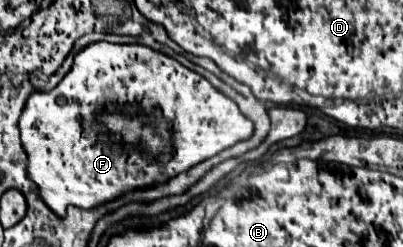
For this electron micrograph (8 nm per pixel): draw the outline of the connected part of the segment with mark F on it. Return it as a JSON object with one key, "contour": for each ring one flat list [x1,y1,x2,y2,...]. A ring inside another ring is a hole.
{"contour":[[106,42,88,44,80,50,74,56,72,70,56,88,50,92,32,92,20,114,18,128,28,158,28,178,34,182,38,198,58,218,66,216,68,206,92,210,126,192,164,184,254,134,252,120,248,120,228,96,178,60,144,44],[112,102,138,104,140,108,114,106,104,114],[152,106,162,110,164,116,156,110,144,112],[98,114,102,114,100,122,104,122,104,130,96,120],[170,128,172,146,166,154,168,144,160,130,170,132],[106,136,118,136,116,142,122,148,138,146,138,152,136,148,130,152,120,150]]}

